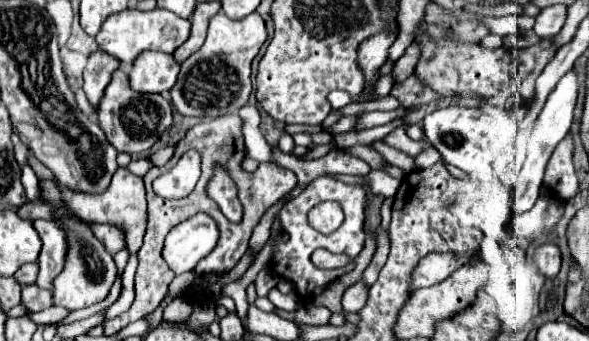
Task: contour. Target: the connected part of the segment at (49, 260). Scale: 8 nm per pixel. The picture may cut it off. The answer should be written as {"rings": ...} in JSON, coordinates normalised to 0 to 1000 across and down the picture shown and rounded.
{"rings":[[[59,645],[56,663],[66,680],[66,698],[73,710],[70,745],[63,757],[66,804],[63,804],[59,833],[66,845],[90,850],[93,809],[110,786],[110,757],[114,757],[110,674],[83,645]]]}

